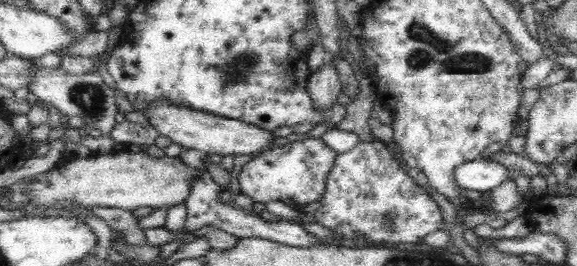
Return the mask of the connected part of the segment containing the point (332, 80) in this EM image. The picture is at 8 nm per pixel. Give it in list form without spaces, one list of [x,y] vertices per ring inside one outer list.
[[[326,59],[324,66],[310,75],[307,92],[311,98],[311,107],[314,107],[315,111],[328,111],[334,103],[338,103],[341,83],[335,67],[331,66],[330,59]]]

